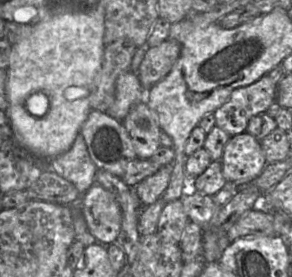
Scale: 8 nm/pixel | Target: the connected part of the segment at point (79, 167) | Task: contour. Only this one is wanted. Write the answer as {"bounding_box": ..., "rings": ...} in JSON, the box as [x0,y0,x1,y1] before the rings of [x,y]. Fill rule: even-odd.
{"bounding_box":[49,134,97,197],"rings":[[[78,134],[72,147],[49,162],[50,168],[70,181],[80,197],[95,183],[97,167],[91,160],[85,139]]]}

